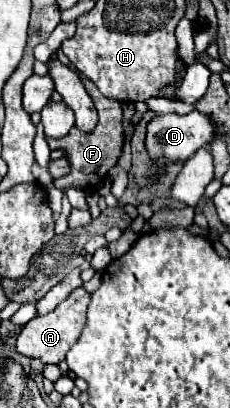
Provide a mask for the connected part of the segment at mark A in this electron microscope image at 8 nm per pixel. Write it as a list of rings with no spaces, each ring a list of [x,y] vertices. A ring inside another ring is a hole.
[[[83,287],[73,289],[69,293],[69,297],[63,303],[59,303],[59,307],[55,307],[53,311],[49,311],[45,315],[33,317],[17,337],[17,351],[21,355],[33,357],[33,359],[37,357],[43,363],[63,361],[67,351],[77,343],[77,339],[79,339],[79,335],[85,327],[85,311],[87,311],[87,305],[89,305],[89,297],[91,295]]]

